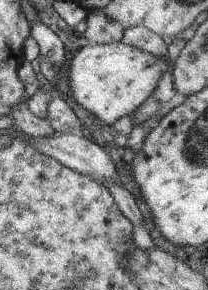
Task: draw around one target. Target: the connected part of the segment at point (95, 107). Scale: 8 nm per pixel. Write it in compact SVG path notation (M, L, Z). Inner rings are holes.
M123 41L107 44L91 43L75 53L69 66L69 88L75 100L101 122L112 125L119 118L132 114L153 95L158 82L168 71L168 54L163 58L143 52Z

